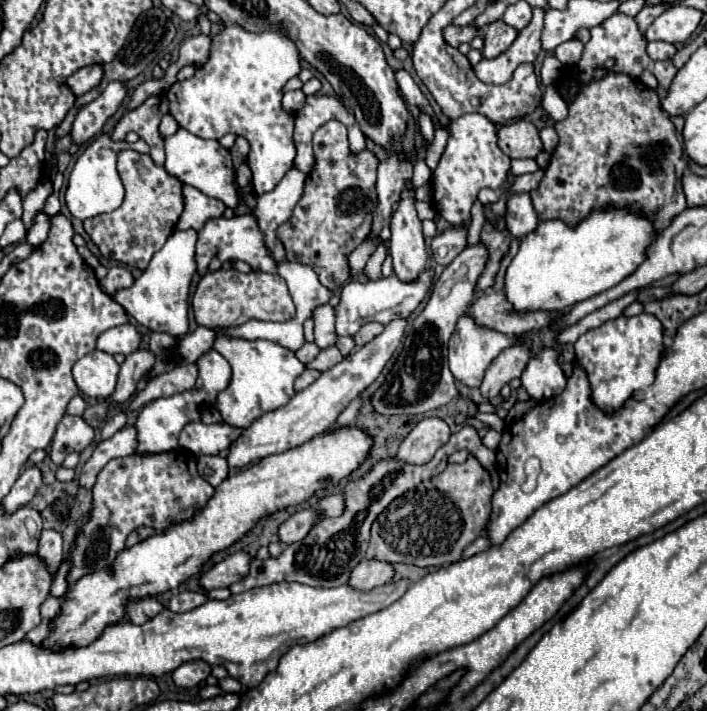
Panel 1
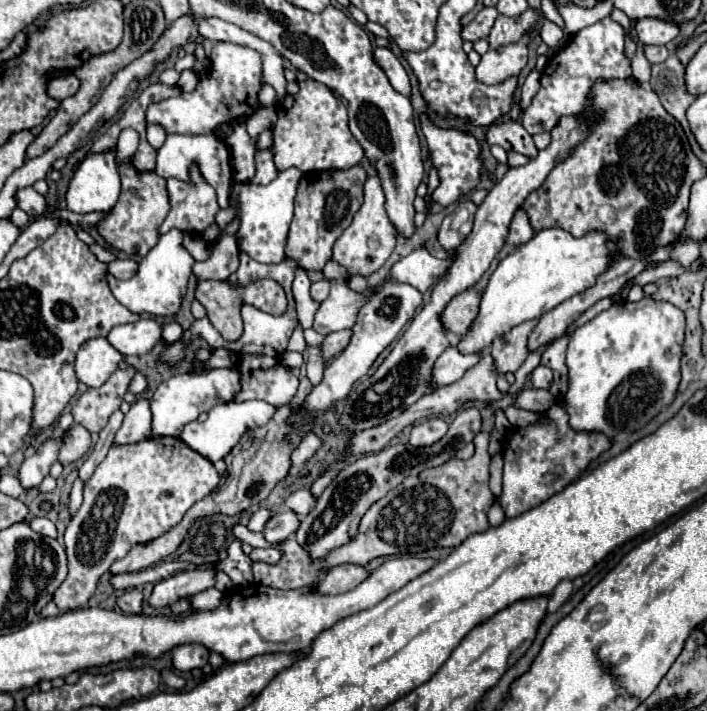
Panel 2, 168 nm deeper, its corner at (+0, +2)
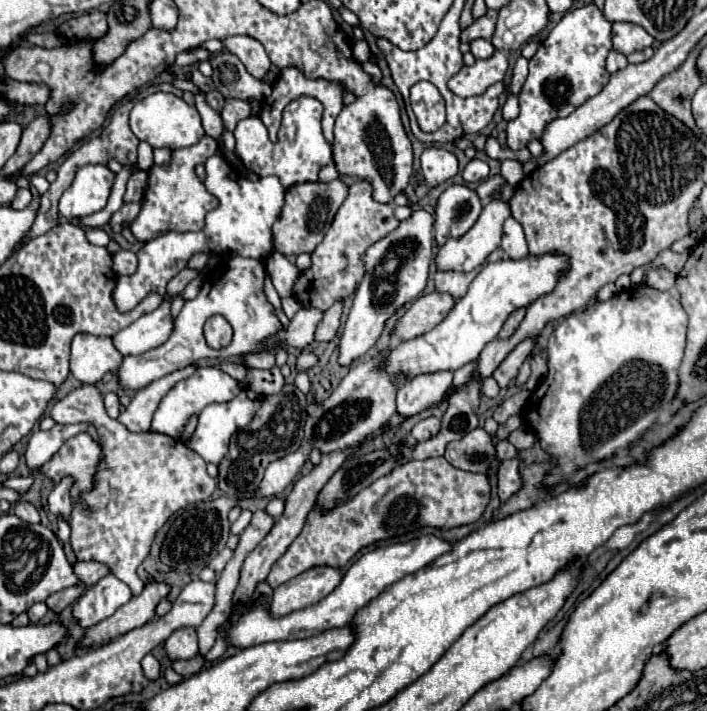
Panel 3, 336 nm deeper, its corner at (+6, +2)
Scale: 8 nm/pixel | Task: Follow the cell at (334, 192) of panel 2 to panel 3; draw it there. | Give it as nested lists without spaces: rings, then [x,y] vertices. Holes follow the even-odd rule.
[[[334,179],[330,183],[298,183],[286,189],[286,205],[282,207],[280,219],[274,223],[274,249],[286,257],[312,253],[322,243],[336,211],[340,209],[346,197],[348,185],[342,179]]]

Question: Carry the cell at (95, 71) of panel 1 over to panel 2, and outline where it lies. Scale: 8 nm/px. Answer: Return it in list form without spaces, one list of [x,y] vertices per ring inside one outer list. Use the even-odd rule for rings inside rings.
[[[74,75],[68,77],[54,77],[48,81],[48,97],[62,101],[66,97],[72,97],[80,87],[80,81]]]

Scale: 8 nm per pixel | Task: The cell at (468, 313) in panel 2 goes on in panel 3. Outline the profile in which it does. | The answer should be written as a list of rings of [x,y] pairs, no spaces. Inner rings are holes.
[[[434,291],[430,295],[422,295],[410,305],[406,315],[398,321],[394,335],[402,341],[416,339],[432,331],[438,323],[442,323],[454,305],[456,301],[454,297],[450,297],[450,293]]]

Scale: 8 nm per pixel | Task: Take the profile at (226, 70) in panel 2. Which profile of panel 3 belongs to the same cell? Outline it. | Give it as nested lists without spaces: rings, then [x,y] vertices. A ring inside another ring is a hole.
[[[152,93],[138,101],[130,113],[130,127],[134,135],[146,143],[156,147],[170,147],[170,149],[182,149],[198,143],[204,137],[202,121],[194,105],[188,105],[182,97],[176,97],[172,93]]]

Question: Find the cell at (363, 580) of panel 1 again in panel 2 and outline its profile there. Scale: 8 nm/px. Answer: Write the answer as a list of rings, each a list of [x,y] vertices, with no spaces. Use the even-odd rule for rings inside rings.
[[[336,565],[316,585],[314,591],[322,595],[338,595],[354,589],[368,577],[368,571],[360,565]]]

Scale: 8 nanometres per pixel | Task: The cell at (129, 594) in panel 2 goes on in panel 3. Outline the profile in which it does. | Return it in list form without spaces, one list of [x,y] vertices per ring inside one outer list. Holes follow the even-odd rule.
[[[106,575],[102,577],[102,581],[98,581],[98,585],[86,589],[86,593],[78,599],[74,607],[74,617],[82,627],[92,627],[114,615],[116,609],[126,605],[130,599],[130,587],[114,575]]]

